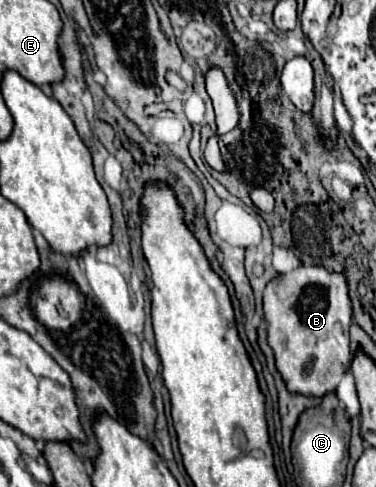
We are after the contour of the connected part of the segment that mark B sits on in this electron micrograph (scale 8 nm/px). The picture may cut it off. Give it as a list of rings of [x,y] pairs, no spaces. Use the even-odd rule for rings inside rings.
[[[297,267],[289,273],[271,279],[263,291],[263,313],[267,321],[267,343],[275,353],[275,367],[285,381],[289,393],[305,397],[323,397],[333,393],[349,363],[349,323],[351,299],[343,273],[331,273],[323,267]]]

